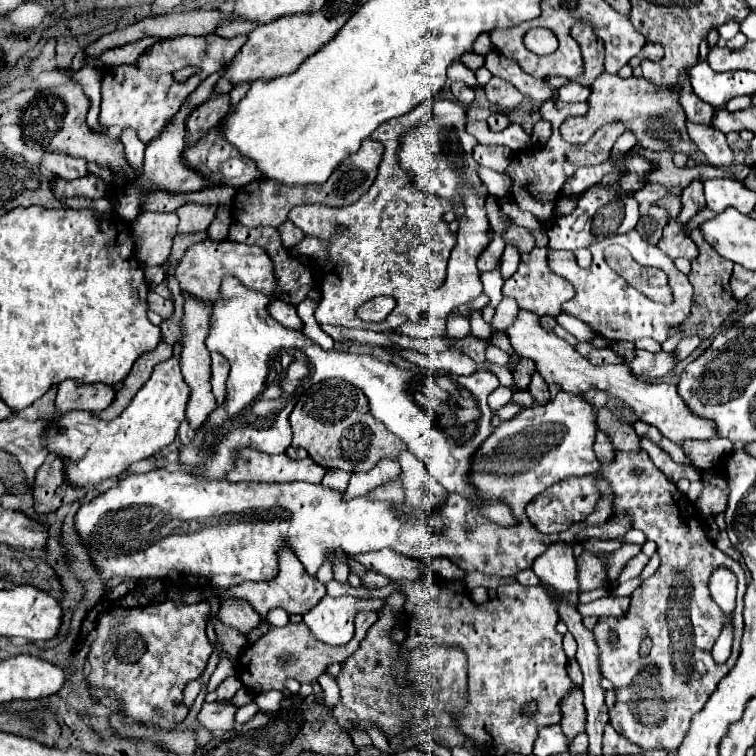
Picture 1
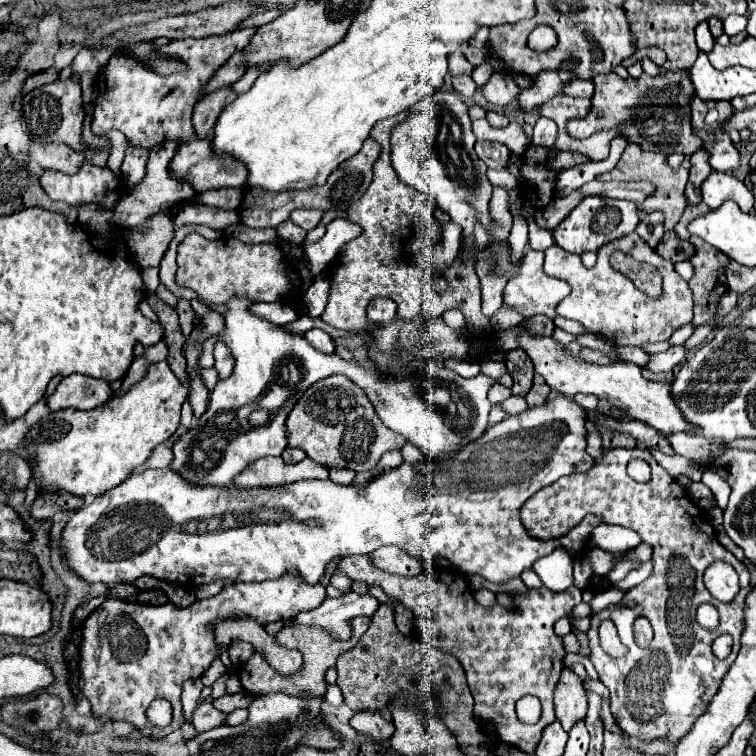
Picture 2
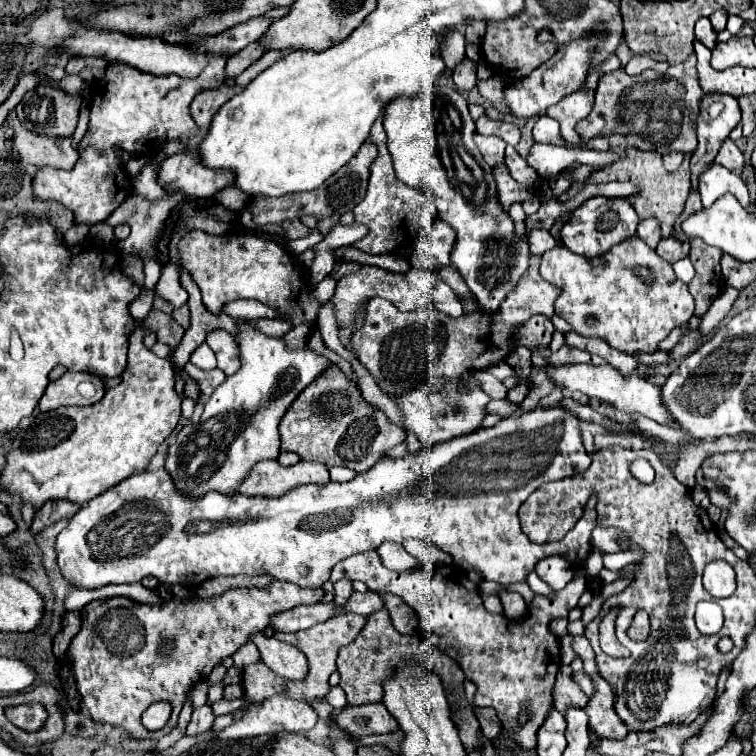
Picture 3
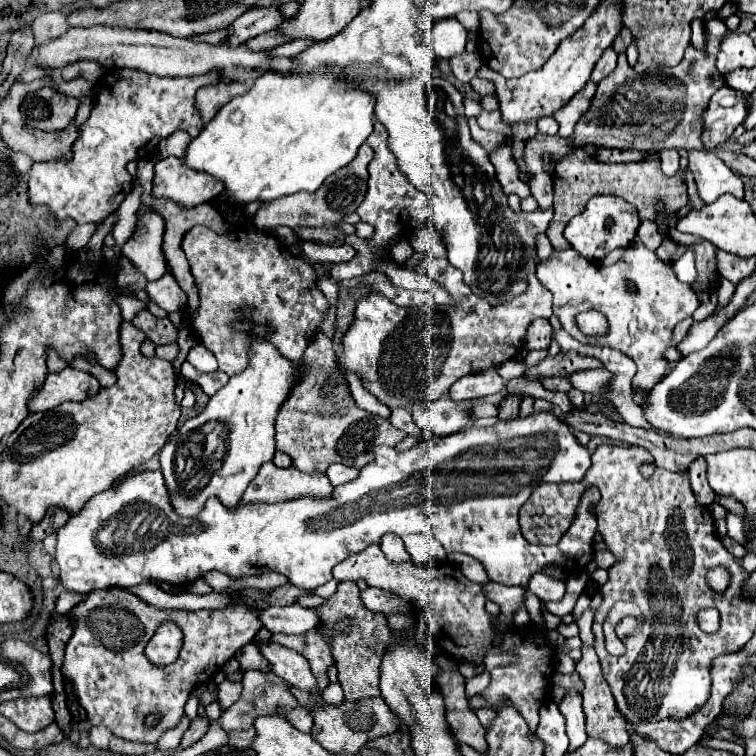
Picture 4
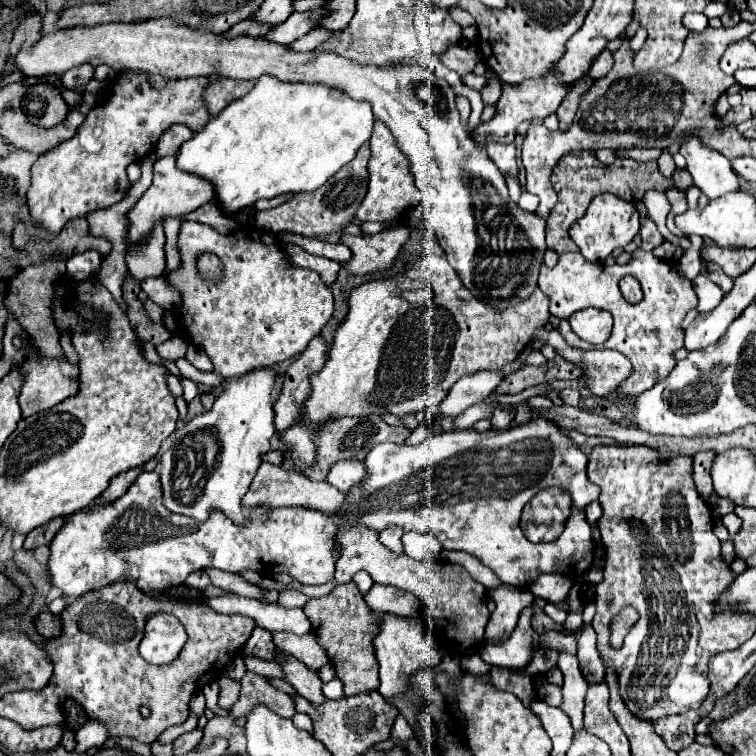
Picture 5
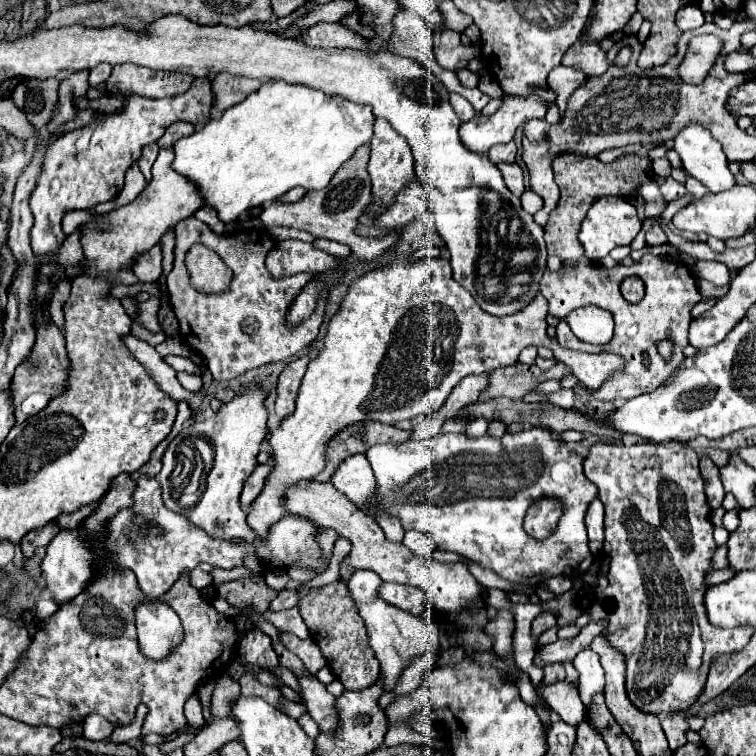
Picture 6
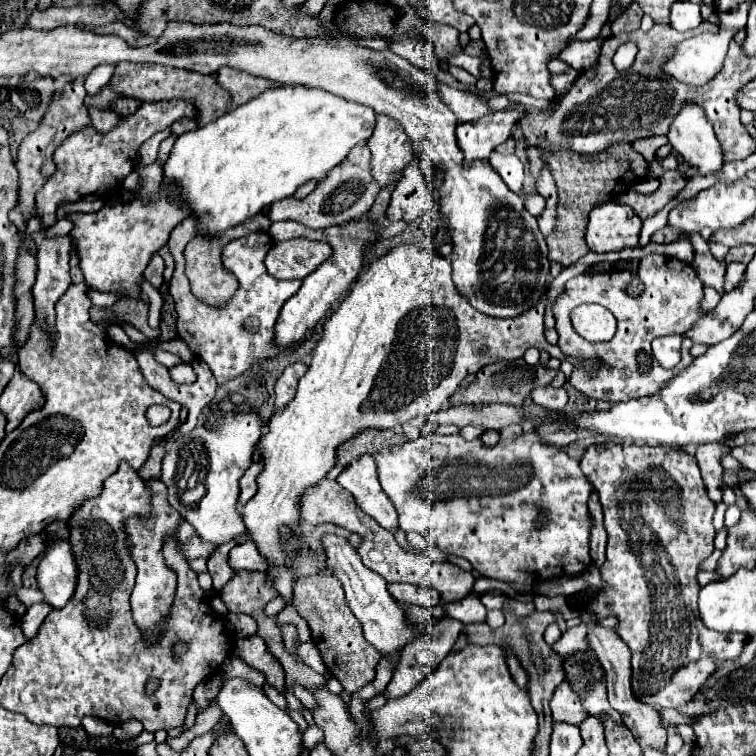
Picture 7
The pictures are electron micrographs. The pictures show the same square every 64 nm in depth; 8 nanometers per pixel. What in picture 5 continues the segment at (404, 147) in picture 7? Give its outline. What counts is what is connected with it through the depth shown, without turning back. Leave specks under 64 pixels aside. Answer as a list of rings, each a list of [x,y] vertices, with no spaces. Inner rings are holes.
[[[380,120],[374,122],[374,132],[372,132],[372,138],[370,138],[370,150],[372,150],[372,158],[368,162],[370,184],[368,184],[366,198],[362,200],[362,204],[358,208],[358,218],[360,220],[382,222],[386,228],[394,220],[398,220],[396,224],[402,224],[400,220],[406,220],[404,226],[414,226],[416,222],[420,222],[424,218],[424,210],[416,208],[416,206],[422,204],[422,196],[414,188],[414,178],[408,170],[406,156],[398,150],[392,132]]]

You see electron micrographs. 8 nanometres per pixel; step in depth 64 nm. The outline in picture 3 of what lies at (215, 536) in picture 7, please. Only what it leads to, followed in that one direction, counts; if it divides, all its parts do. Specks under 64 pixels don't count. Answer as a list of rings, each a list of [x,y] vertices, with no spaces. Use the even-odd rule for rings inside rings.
[[[240,324],[234,338],[240,348],[238,372],[228,376],[214,390],[204,406],[200,422],[186,424],[184,430],[178,432],[176,442],[168,448],[166,470],[174,476],[172,480],[178,490],[192,498],[210,490],[236,494],[256,462],[278,458],[278,420],[282,420],[286,408],[298,398],[298,392],[332,364],[308,348],[292,350],[282,338],[266,336],[248,324]]]

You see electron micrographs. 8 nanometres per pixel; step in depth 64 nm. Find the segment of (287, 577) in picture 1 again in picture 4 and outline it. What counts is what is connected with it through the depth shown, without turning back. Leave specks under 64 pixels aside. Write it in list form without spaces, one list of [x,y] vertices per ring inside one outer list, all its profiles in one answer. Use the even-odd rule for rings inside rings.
[[[292,584],[278,586],[268,592],[270,600],[252,600],[236,596],[232,604],[218,610],[158,610],[138,600],[124,588],[96,590],[82,604],[72,608],[74,634],[66,644],[62,674],[72,680],[82,708],[92,726],[104,724],[112,734],[134,742],[156,742],[166,730],[174,728],[184,714],[184,704],[190,692],[218,674],[222,666],[248,642],[254,640],[262,622],[258,614],[270,606],[290,606],[300,596],[312,596],[310,590],[300,590]],[[160,622],[174,622],[184,638],[176,662],[156,666],[144,656],[146,642],[154,636]],[[160,714],[156,728],[144,726],[144,716]]]

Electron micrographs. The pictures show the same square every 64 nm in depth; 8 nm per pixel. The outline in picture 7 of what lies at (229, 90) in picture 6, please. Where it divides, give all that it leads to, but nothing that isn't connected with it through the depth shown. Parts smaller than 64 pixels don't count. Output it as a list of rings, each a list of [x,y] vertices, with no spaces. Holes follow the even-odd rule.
[[[222,68],[216,76],[216,82],[232,96],[230,98],[232,108],[248,102],[250,98],[256,98],[260,92],[274,86],[272,80],[256,78],[256,76],[250,76],[246,72],[236,72],[232,68]]]

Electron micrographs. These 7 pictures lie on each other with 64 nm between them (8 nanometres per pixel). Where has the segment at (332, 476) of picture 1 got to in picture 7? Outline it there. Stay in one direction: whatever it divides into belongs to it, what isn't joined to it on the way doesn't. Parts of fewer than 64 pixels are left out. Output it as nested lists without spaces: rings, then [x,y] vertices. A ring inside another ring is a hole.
[[[360,456],[350,464],[346,470],[340,472],[338,484],[346,488],[356,500],[356,504],[370,514],[384,530],[396,532],[398,530],[398,516],[392,502],[380,488],[376,464],[370,456]]]

